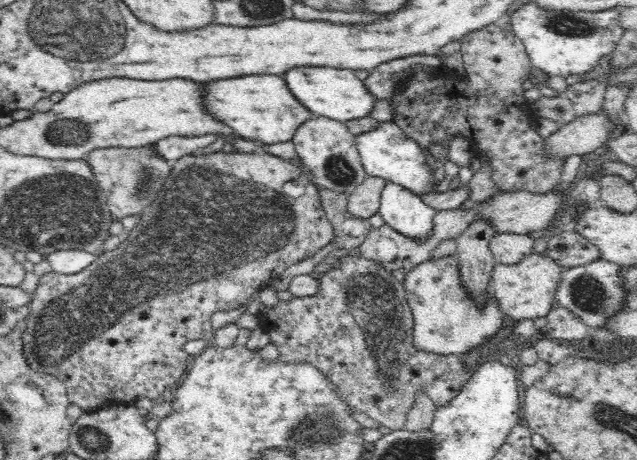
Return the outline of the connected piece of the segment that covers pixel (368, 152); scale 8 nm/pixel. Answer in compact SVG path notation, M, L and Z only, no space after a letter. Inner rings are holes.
M393 122L380 123L380 126L371 132L356 135L355 141L361 163L369 176L384 178L398 184L418 195L440 193L439 182L434 178L434 165L427 162L427 156L420 145L408 138L404 131Z

